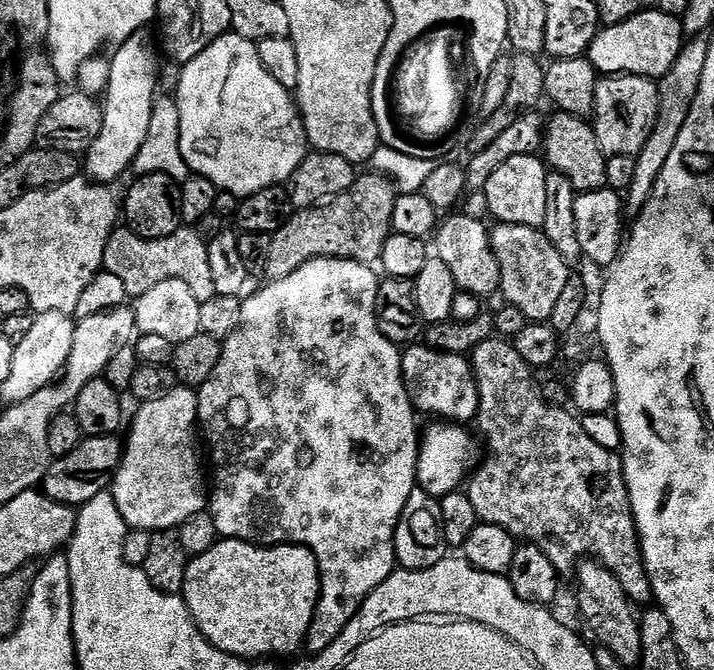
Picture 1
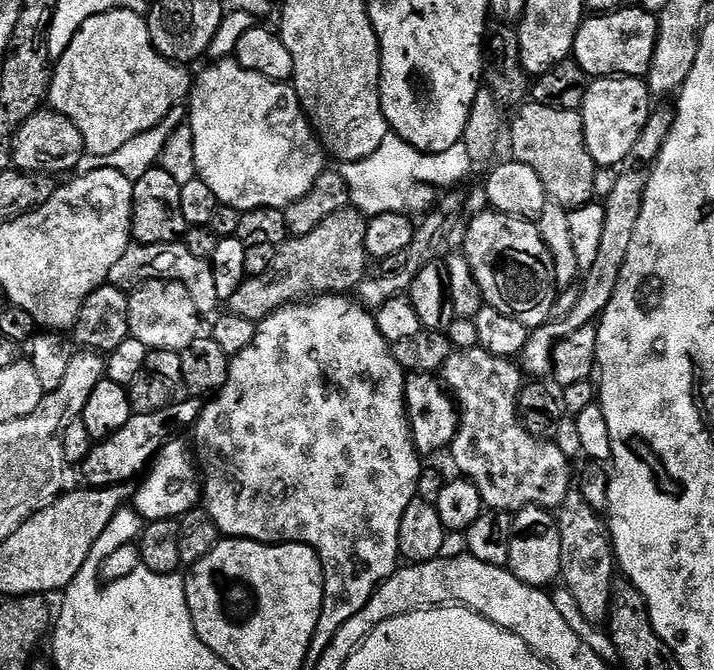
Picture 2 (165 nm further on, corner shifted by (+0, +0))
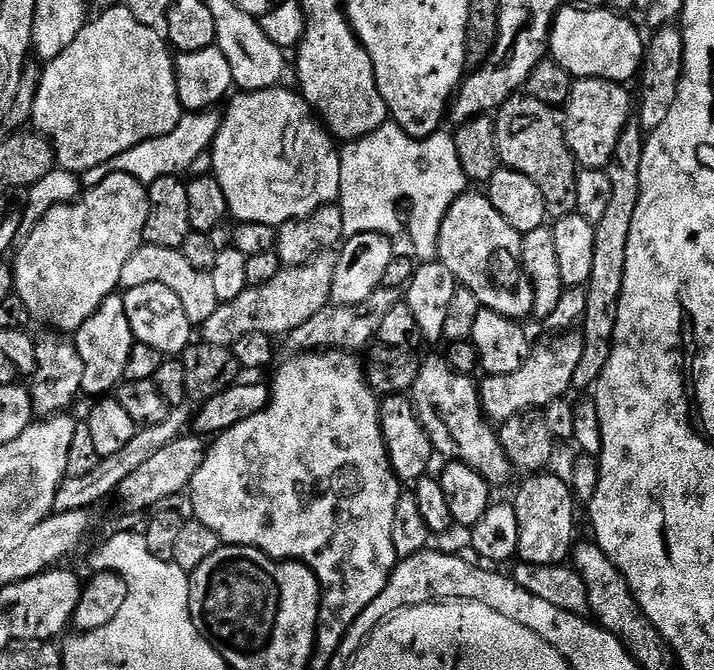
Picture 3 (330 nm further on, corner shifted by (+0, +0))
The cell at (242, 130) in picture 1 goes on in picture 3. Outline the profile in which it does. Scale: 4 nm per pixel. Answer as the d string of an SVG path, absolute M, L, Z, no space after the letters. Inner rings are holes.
M277 86L261 92L240 92L229 102L228 109L223 109L220 129L210 149L213 158L211 175L215 176L226 196L229 213L233 217L236 215L235 219L241 224L279 226L314 214L314 210L323 204L339 201L340 153L337 145L314 119L303 96L290 91L287 87Z

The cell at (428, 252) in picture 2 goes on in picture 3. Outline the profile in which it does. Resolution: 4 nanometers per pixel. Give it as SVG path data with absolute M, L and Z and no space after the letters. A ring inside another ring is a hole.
M383 286L376 289L374 294L364 302L354 304L329 304L314 314L309 321L287 333L284 342L288 352L292 354L308 354L317 350L339 350L343 352L356 352L364 347L379 333L382 319L386 318L390 310L401 303L402 294L399 289L387 289Z

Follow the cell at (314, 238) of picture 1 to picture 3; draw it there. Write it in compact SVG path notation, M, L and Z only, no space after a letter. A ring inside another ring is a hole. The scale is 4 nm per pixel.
M331 251L320 252L310 262L306 262L297 268L281 267L280 273L274 278L270 278L270 282L249 286L244 289L242 294L238 294L238 298L218 305L214 314L210 314L210 318L202 326L203 343L217 344L227 348L234 342L238 342L238 338L246 338L246 334L266 334L273 338L280 338L294 331L296 327L309 321L314 314L330 304L335 269L336 256Z

